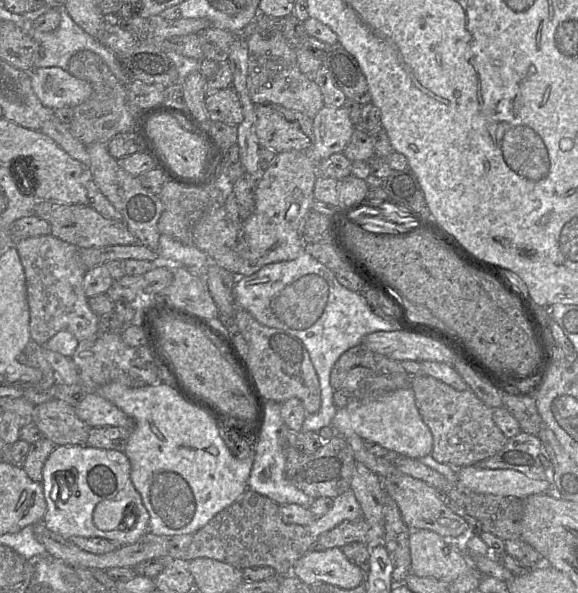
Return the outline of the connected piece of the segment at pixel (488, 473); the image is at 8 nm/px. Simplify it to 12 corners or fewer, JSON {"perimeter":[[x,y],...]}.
{"perimeter":[[459,468],[465,492],[517,498],[543,494],[547,481],[516,470]]}

